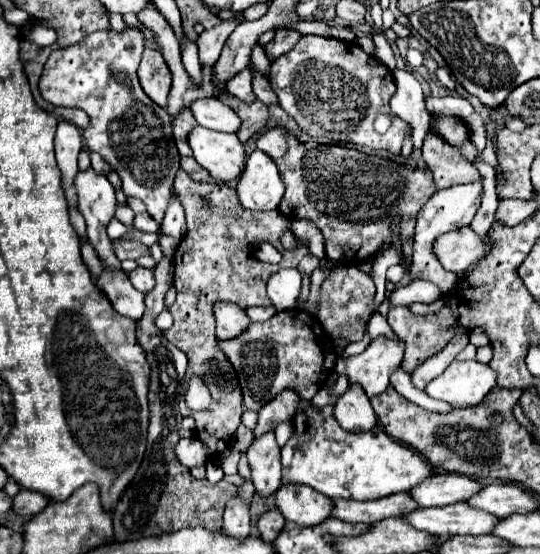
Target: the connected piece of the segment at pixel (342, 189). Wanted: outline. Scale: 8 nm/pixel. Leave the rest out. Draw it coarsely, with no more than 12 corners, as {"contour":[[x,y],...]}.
{"contour":[[281,127],[257,149],[285,183],[279,213],[313,221],[333,263],[401,239],[435,193],[409,169]]}

